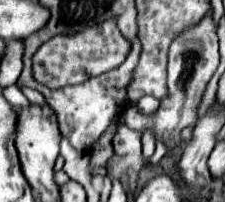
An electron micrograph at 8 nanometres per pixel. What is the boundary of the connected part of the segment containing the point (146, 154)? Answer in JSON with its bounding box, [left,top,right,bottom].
[142,129,156,159]

